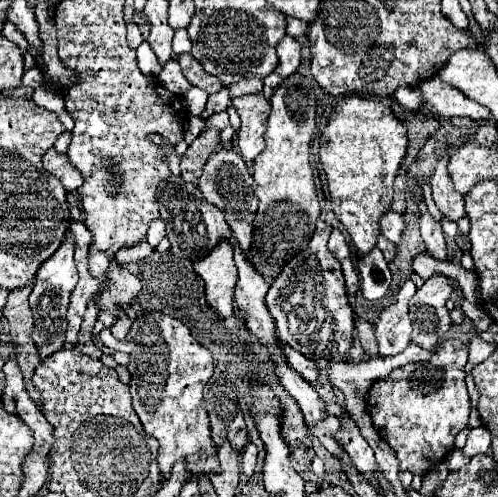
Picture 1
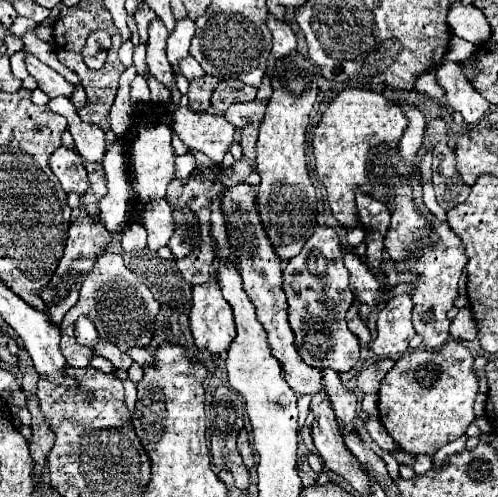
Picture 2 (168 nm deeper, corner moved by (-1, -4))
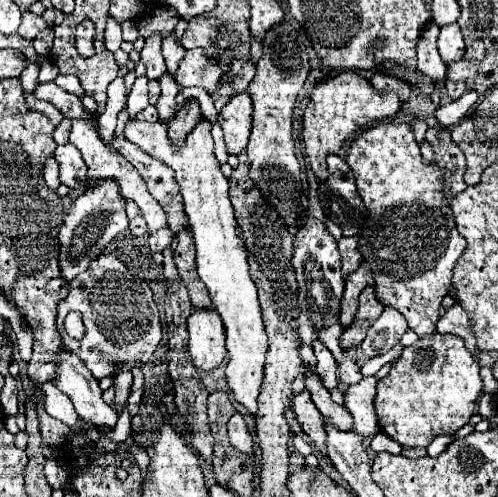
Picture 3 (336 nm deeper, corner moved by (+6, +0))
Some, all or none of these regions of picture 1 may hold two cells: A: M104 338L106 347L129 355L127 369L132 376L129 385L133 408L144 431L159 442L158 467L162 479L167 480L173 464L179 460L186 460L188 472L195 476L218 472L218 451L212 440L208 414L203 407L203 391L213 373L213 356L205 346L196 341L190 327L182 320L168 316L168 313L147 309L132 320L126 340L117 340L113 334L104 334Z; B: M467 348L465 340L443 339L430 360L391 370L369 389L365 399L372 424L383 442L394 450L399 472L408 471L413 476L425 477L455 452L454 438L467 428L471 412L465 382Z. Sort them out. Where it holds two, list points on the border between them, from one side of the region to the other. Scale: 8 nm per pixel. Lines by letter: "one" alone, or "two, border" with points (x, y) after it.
A: one
B: one

